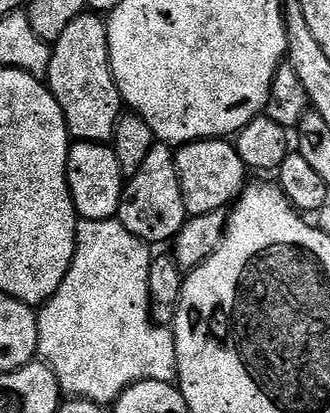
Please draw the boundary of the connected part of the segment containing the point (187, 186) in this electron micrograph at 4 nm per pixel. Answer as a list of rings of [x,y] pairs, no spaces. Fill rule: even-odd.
[[[230,139],[194,140],[178,145],[174,154],[177,178],[181,182],[181,194],[188,217],[224,211],[234,205],[248,183],[249,169],[245,162],[241,162],[241,154],[237,154]]]

